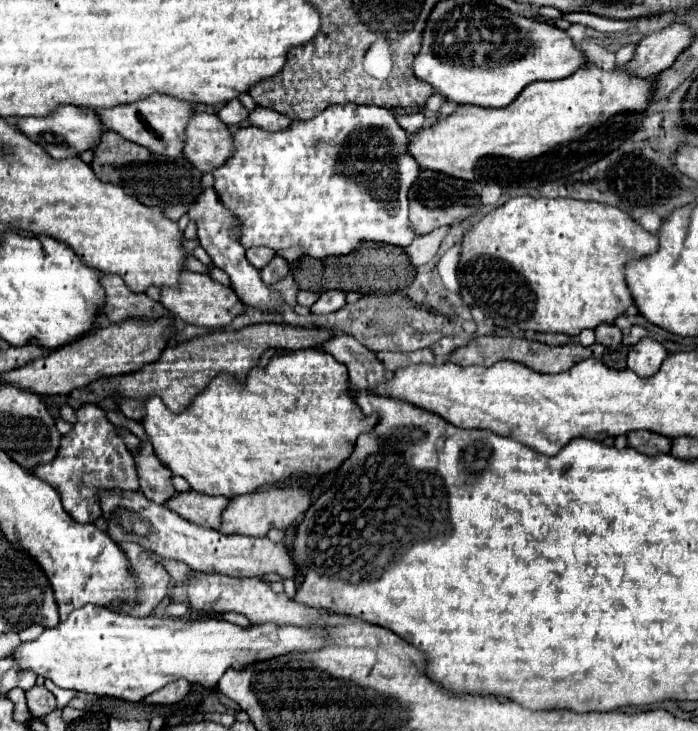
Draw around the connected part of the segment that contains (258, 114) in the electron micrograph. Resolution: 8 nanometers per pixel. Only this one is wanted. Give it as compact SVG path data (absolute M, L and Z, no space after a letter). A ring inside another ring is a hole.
M256 108L254 112L250 112L248 120L264 130L270 130L270 132L278 132L278 130L284 130L288 128L288 124L292 124L292 120L284 114L278 114L270 108Z

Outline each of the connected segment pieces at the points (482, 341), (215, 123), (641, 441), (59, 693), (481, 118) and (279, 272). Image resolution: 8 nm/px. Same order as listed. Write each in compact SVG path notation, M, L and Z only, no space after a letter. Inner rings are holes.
M478 336L474 340L470 340L468 344L456 348L450 356L448 362L460 364L460 366L472 366L472 364L480 364L480 366L492 366L500 360L512 360L512 362L520 362L540 374L556 374L556 372L564 372L570 370L574 364L578 364L584 358L600 358L600 346L580 346L580 344L566 344L566 346L546 346L542 342L532 342L532 340L520 340L520 338L500 338L500 336Z
M194 114L186 128L184 156L200 172L212 172L232 156L232 132L216 114Z
M636 430L628 434L628 446L642 454L668 454L672 440L668 436L660 436L648 430Z
M46 680L46 684L44 684L54 696L56 696L56 700L58 700L58 708L64 708L64 706L68 706L68 702L74 698L74 694L76 694L76 690L64 690L64 688L60 688L60 686L56 686L52 680Z
M588 64L588 68L584 66L562 80L532 82L506 108L458 106L450 116L440 118L436 124L412 134L408 140L408 152L412 152L412 158L420 164L422 170L442 172L468 182L540 186L544 182L574 174L600 160L606 150L618 148L644 118L652 94L652 84L652 78L634 80L624 72L624 68L604 72L596 64Z
M276 256L276 260L272 260L266 268L260 270L260 278L264 280L266 286L272 286L272 284L284 280L288 276L288 272L290 272L290 262Z

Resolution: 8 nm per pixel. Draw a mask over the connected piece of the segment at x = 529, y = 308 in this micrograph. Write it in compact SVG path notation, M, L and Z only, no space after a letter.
M518 196L508 200L504 206L492 210L486 214L472 230L462 240L462 258L458 266L458 280L460 280L460 294L462 300L468 306L478 306L486 318L494 320L496 326L506 328L506 330L534 330L534 332L554 332L554 334L566 334L566 336L578 336L584 328L594 330L598 324L614 324L618 316L626 312L634 304L632 294L626 286L624 280L624 266L630 260L638 260L644 256L650 256L656 252L658 240L654 234L646 232L632 216L622 212L620 208L598 204L598 202L580 202L580 200L570 200L570 198L532 198L532 196Z

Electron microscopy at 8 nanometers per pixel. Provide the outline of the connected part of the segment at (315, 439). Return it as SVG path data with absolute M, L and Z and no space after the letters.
M318 348L276 354L266 368L256 366L244 384L234 376L220 374L194 398L188 410L176 416L156 396L148 398L144 406L146 418L142 426L150 436L158 458L172 474L188 480L190 488L200 494L220 494L228 498L256 492L262 486L286 486L292 478L322 478L328 472L338 470L352 454L356 438L376 426L376 416L364 416L360 406L352 400L346 366Z

